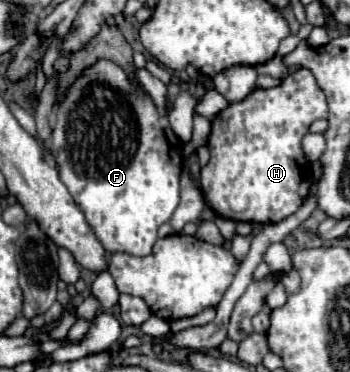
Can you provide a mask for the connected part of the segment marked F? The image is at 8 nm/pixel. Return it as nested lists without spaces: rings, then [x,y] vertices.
[[[97,60],[69,88],[57,106],[57,126],[51,134],[51,152],[59,166],[59,178],[85,214],[87,224],[107,252],[147,256],[157,240],[157,228],[169,222],[179,204],[179,174],[183,142],[169,128],[167,116],[159,116],[149,94],[133,84],[129,74],[109,60]]]

